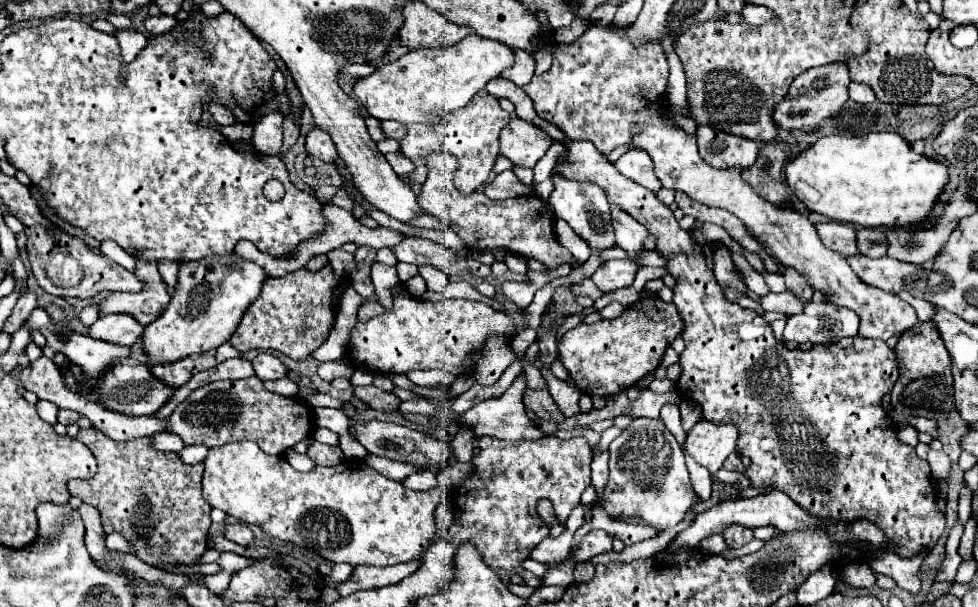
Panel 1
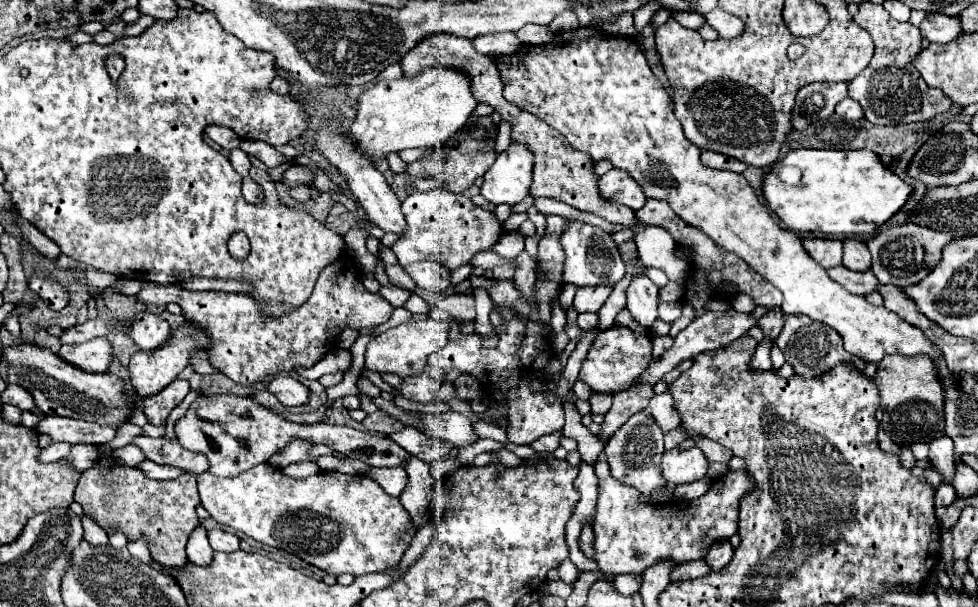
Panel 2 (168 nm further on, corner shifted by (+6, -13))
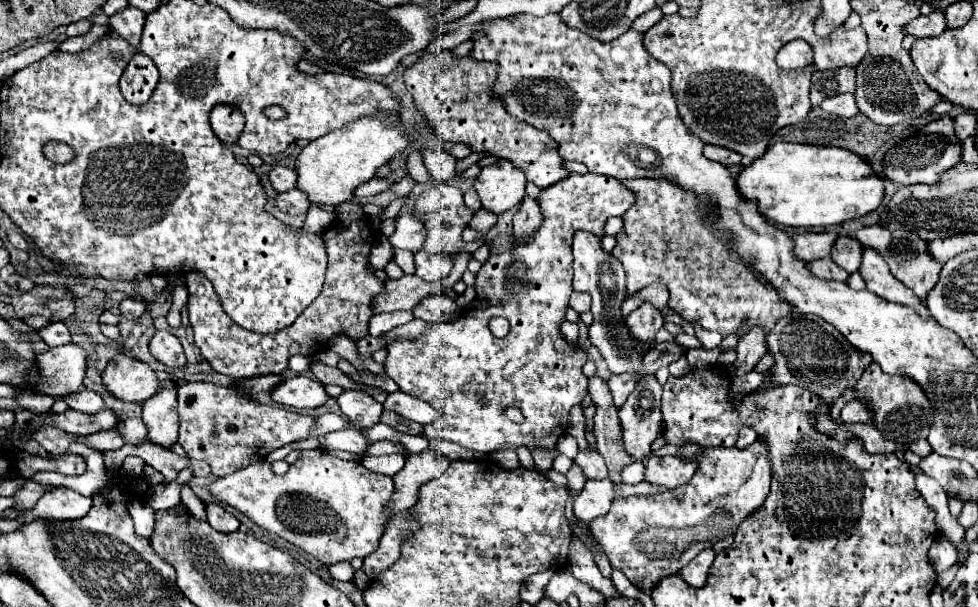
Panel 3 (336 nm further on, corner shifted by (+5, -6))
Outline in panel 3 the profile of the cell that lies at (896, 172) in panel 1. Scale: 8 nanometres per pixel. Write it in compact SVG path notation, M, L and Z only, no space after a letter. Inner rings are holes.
M785 141L771 145L763 157L755 159L749 167L743 167L737 177L737 187L745 199L759 201L761 215L787 227L829 227L843 221L859 219L873 213L885 197L885 181L861 155L841 147L819 147Z

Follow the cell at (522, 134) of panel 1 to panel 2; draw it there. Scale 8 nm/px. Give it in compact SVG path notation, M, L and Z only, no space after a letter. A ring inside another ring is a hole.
M510 144L484 174L480 194L492 204L516 206L528 194L532 182L532 156Z

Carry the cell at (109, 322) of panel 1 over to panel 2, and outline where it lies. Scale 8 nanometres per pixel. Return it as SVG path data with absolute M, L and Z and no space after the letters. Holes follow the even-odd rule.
M94 338L84 344L64 344L58 356L84 372L106 372L112 362L112 344L106 338Z

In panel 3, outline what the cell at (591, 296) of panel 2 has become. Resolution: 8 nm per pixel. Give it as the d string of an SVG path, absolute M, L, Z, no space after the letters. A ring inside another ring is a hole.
M573 291L569 305L571 305L577 313L587 311L587 309L589 309L589 293L577 293L577 291Z

